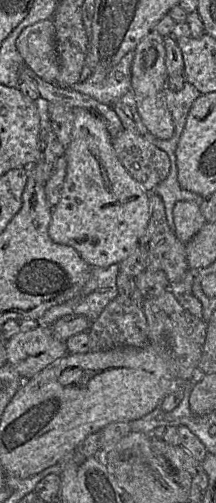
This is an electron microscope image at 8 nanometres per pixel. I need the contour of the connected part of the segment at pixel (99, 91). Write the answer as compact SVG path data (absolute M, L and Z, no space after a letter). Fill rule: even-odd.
M130 51L108 74L91 74L87 80L74 84L71 89L112 107L131 90L133 59L134 51Z

